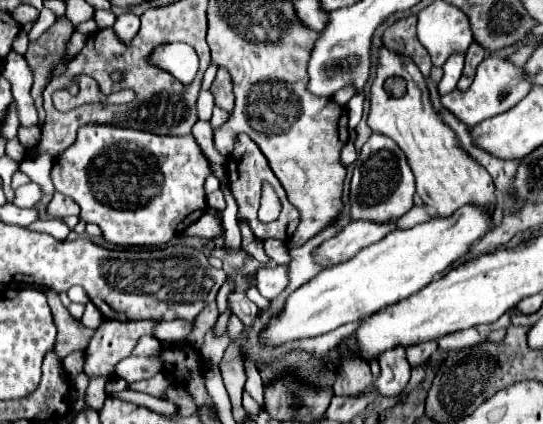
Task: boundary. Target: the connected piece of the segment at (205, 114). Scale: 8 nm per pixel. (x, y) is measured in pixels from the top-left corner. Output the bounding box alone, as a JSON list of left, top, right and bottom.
[196,90,215,121]

